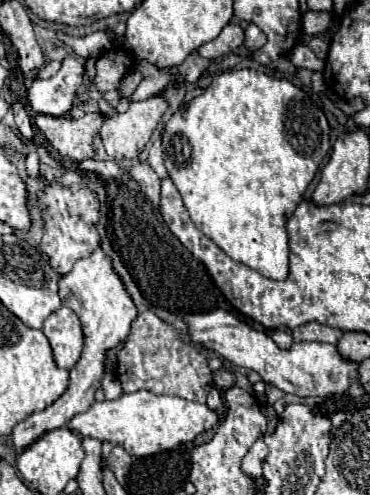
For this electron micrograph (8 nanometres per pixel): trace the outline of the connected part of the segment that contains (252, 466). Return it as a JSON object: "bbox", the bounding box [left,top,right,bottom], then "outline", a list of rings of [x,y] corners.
{"bbox":[241,438,267,478],"outline":[[[259,438],[259,440],[251,446],[251,450],[245,454],[245,458],[241,460],[241,470],[243,470],[243,474],[247,474],[249,478],[259,478],[259,476],[261,476],[261,464],[263,464],[263,460],[265,460],[265,454],[267,454],[265,442],[263,442],[263,438]]]}

